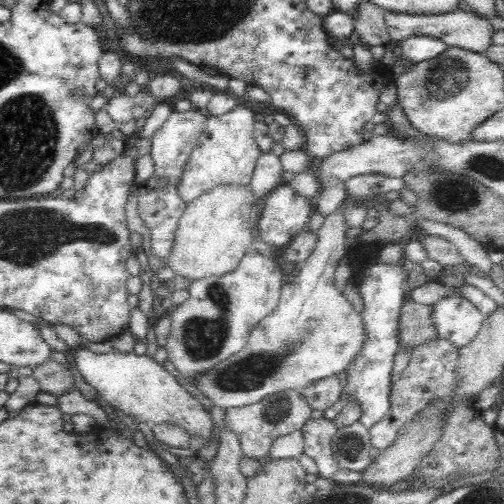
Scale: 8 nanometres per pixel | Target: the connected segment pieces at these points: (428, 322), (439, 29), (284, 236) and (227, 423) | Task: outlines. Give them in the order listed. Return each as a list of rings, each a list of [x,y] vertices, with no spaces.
[[[408,299],[400,316],[400,347],[418,347],[437,338],[436,325],[432,321],[434,308]]]
[[[458,10],[453,13],[439,15],[396,14],[385,11],[386,28],[391,43],[397,43],[410,36],[432,36],[441,40],[450,48],[459,48],[470,52],[483,54],[493,45],[492,36],[495,33],[488,19],[470,11]]]
[[[282,184],[275,188],[262,201],[256,232],[259,237],[270,246],[287,246],[299,233],[307,229],[307,222],[314,211],[314,202],[300,196],[290,184]]]
[[[285,390],[276,394],[271,394],[254,404],[241,406],[235,409],[224,410],[223,428],[230,429],[236,434],[242,456],[248,458],[260,458],[268,455],[272,442],[290,432],[300,431],[300,426],[306,418],[310,417],[312,409],[308,408],[308,403],[304,397],[295,390]]]

